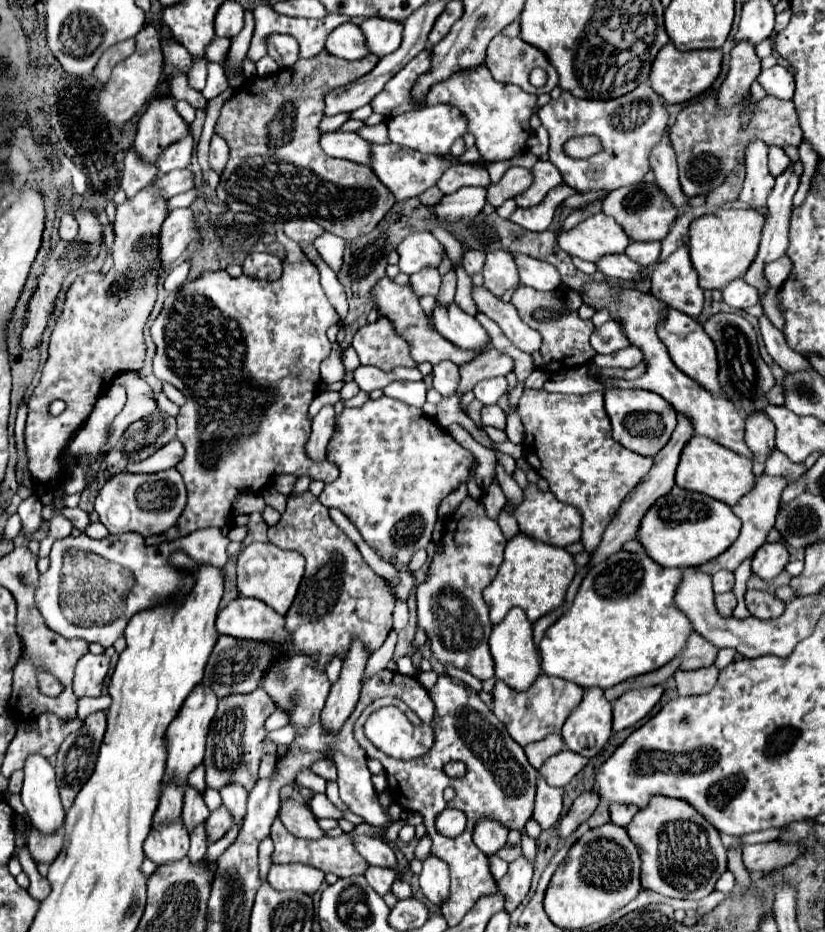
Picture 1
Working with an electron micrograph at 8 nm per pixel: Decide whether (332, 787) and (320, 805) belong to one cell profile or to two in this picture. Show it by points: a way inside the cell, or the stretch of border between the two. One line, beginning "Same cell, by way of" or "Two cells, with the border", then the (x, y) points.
Two cells, with the border (326, 794), (329, 800), (331, 800), (332, 804), (335, 804), (335, 806), (337, 806), (342, 811)

